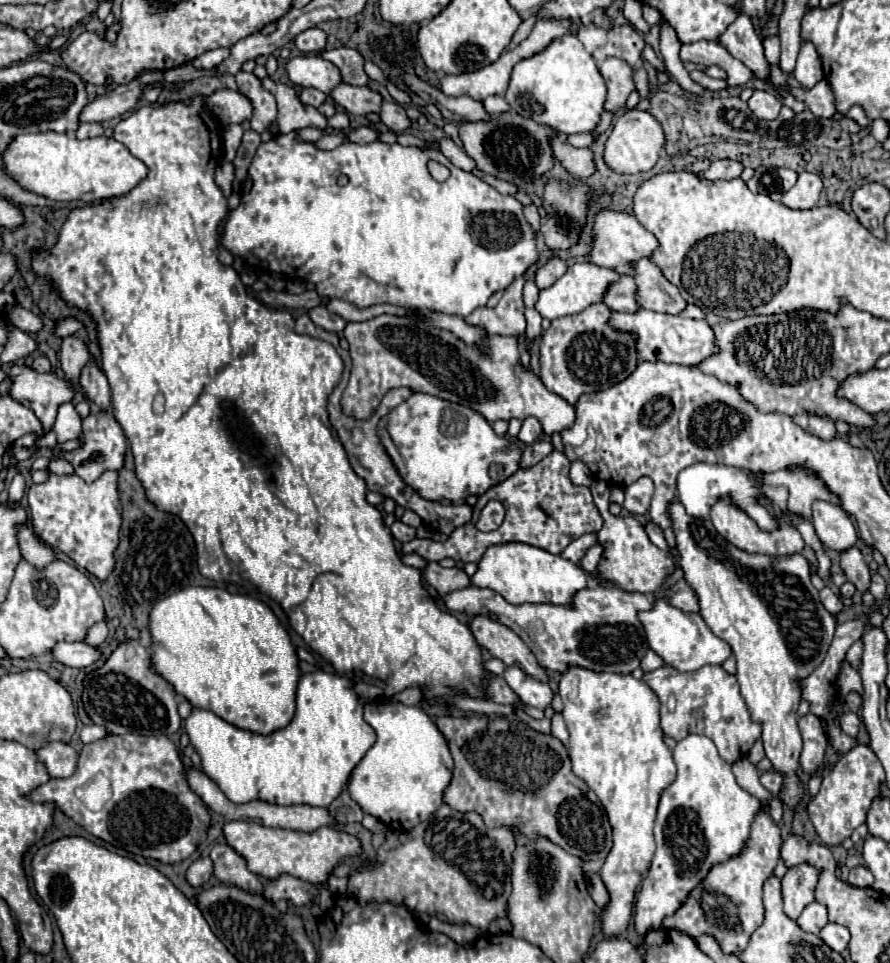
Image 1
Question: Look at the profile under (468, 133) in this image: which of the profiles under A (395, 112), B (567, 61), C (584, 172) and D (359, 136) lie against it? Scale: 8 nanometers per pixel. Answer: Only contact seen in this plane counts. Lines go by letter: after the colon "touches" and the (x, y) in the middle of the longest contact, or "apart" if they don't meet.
A: apart
B: touches (533, 120)
C: touches (551, 147)
D: apart

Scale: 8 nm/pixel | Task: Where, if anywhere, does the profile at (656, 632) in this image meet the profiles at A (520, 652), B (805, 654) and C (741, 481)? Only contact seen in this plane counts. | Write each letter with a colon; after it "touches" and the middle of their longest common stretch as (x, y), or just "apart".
A: apart
B: touches (715, 634)
C: apart

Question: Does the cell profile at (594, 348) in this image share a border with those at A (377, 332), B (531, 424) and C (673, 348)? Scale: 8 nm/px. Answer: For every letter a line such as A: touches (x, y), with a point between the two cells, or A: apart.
A: touches (553, 391)
B: apart
C: touches (627, 331)

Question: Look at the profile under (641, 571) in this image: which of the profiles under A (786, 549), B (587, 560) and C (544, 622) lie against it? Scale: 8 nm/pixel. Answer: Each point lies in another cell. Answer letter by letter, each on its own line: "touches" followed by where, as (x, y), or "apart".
A: apart
B: touches (603, 557)
C: touches (627, 590)

